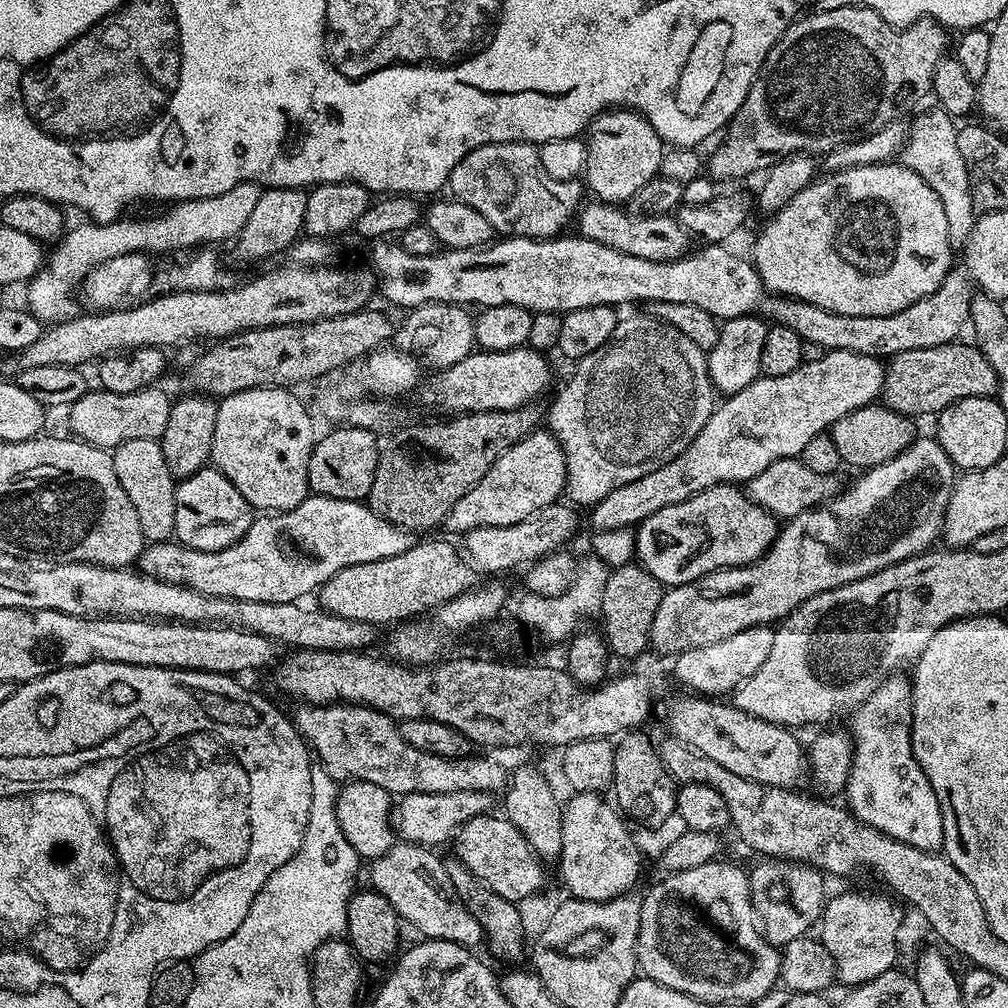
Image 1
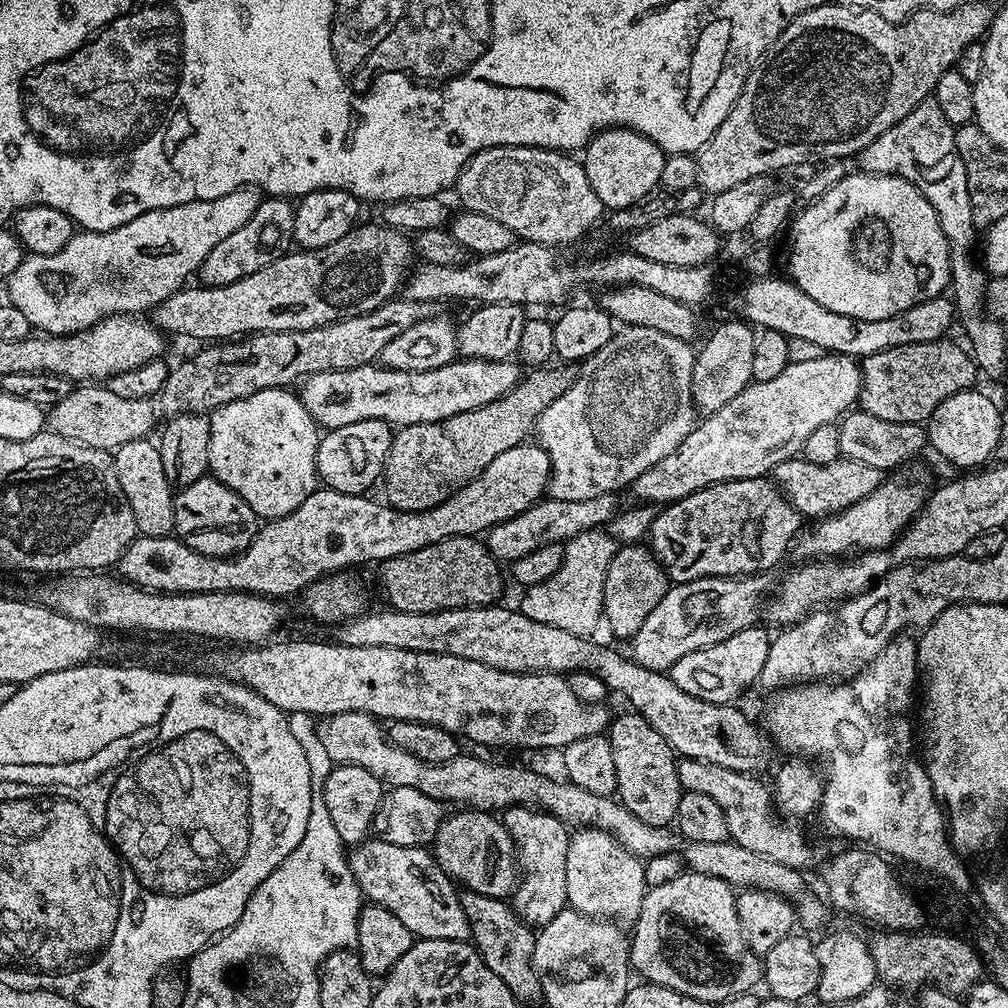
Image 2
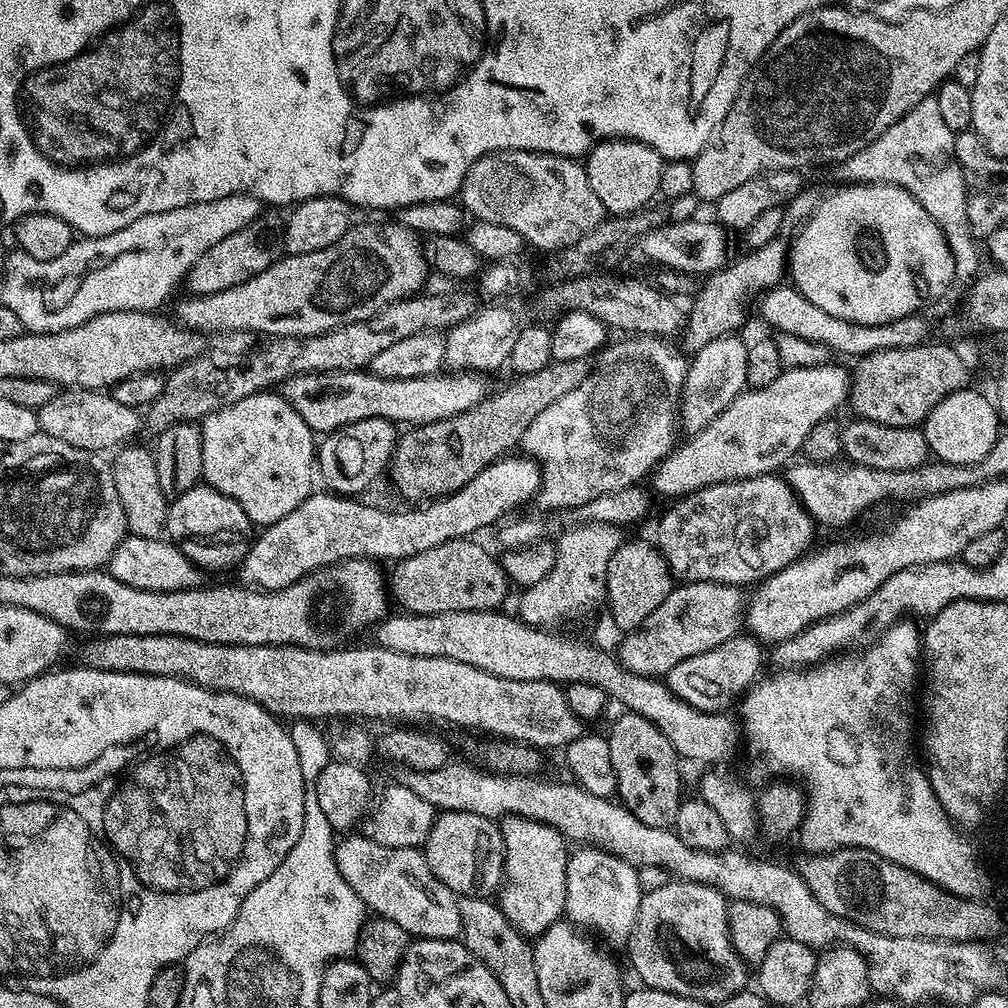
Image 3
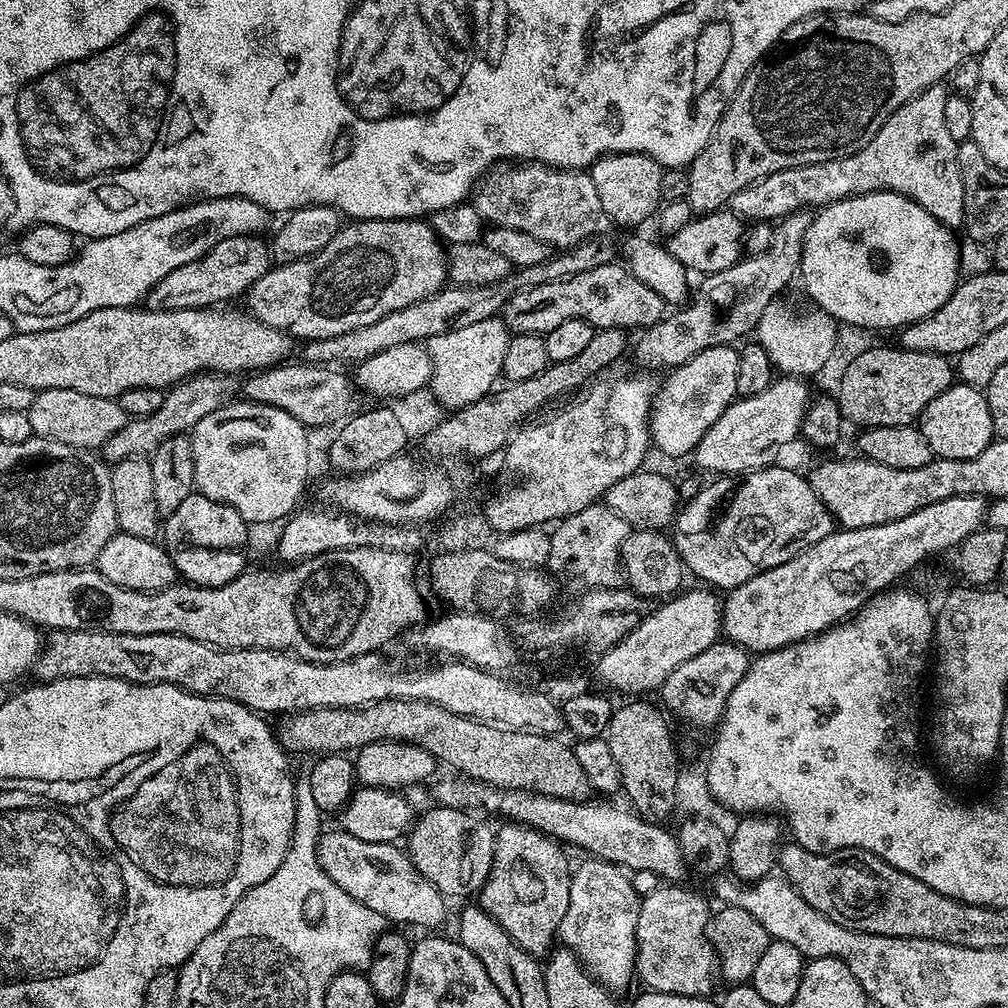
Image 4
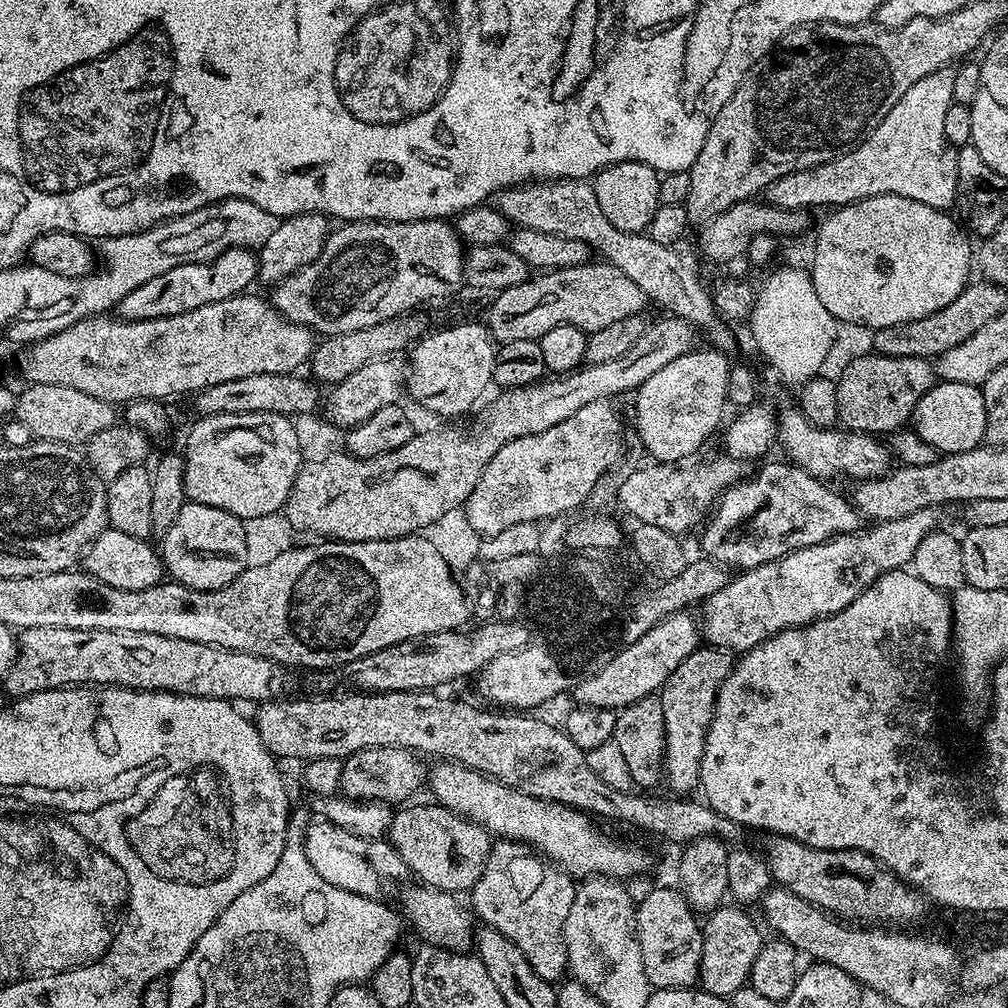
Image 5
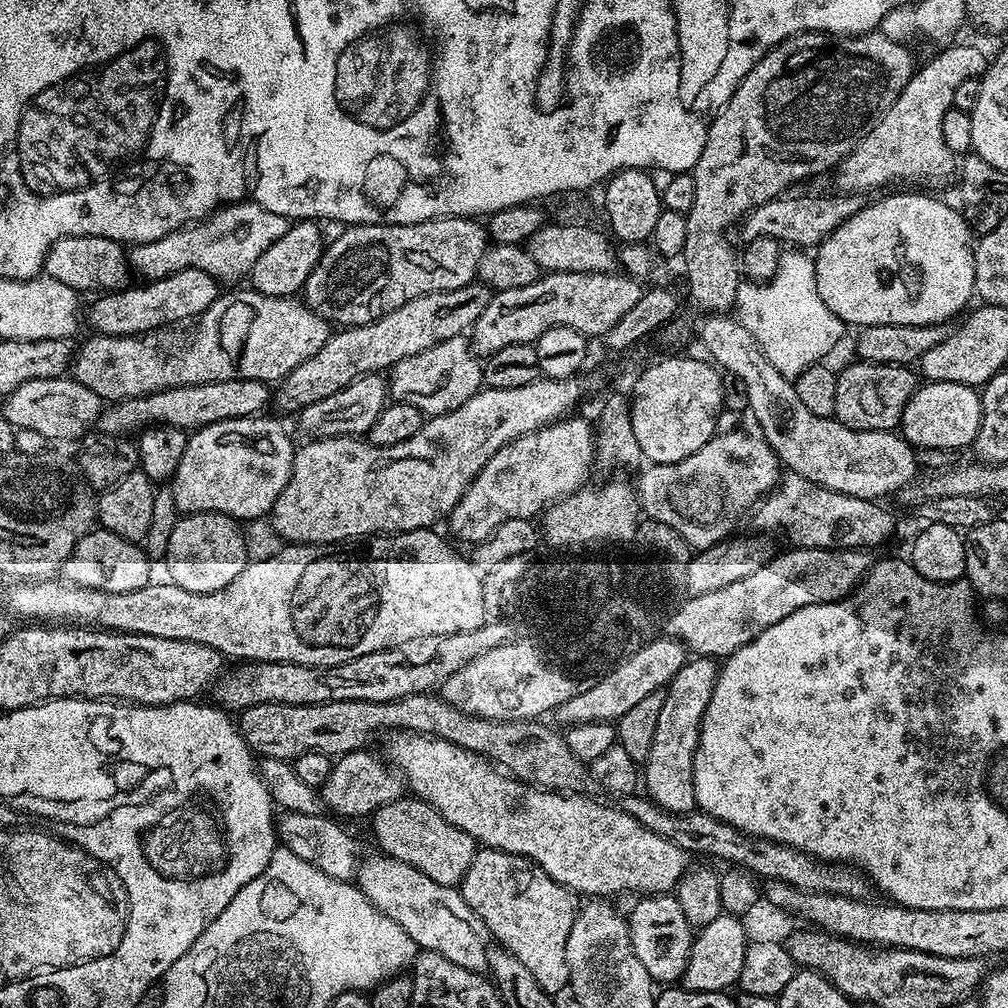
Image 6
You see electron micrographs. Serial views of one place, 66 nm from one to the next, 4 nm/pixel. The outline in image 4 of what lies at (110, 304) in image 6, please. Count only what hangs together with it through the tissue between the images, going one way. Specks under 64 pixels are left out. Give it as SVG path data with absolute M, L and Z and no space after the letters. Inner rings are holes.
M263 235L235 236L218 242L202 258L194 262L186 262L186 266L178 266L148 291L146 304L154 312L173 312L174 310L190 310L191 308L211 308L227 305L227 300L243 297L273 267L272 250Z

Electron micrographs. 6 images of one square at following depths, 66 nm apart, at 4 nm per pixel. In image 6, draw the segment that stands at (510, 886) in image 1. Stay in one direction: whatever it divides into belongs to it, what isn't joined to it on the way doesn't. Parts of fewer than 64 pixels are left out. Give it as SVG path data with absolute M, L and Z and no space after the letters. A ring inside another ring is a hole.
M401 798L390 802L372 813L370 823L376 835L376 844L381 848L377 849L385 857L412 866L426 874L426 878L434 878L434 882L459 885L466 870L470 870L470 862L478 851L476 841L470 838L470 834L466 834L466 830L450 826L450 822L446 822L446 818L442 818L442 814L424 800Z

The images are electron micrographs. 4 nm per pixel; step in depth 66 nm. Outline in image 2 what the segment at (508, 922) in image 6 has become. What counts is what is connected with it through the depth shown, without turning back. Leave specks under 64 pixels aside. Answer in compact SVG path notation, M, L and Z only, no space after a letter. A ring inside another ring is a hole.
M509 806L503 809L502 823L516 850L518 883L510 897L517 914L530 926L543 926L567 905L566 850L569 825L535 806Z

